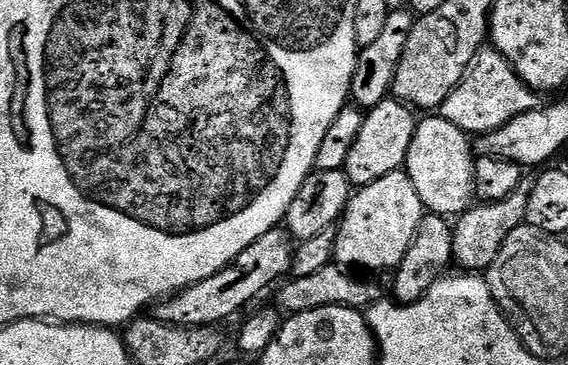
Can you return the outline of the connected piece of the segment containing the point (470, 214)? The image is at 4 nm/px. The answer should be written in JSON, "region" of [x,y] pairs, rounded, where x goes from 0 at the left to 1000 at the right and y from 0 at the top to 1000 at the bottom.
{"region":[[[924,490],[915,510],[891,545],[854,551],[833,559],[827,570],[801,597],[796,641],[799,644],[798,718],[817,742],[857,742],[877,710],[877,688],[884,688],[884,666],[891,666],[891,644],[926,608],[926,556],[937,521],[937,496]]]}

